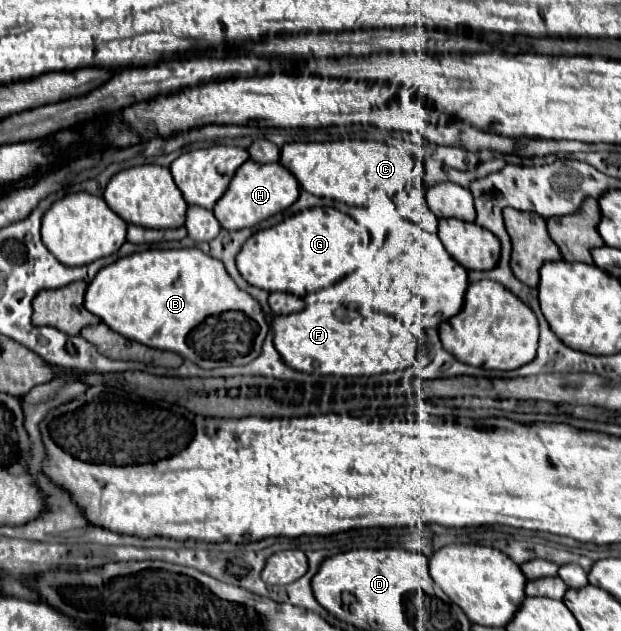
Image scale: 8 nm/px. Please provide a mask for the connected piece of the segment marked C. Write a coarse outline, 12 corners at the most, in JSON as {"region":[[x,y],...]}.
{"region":[[379,141],[287,143],[279,163],[305,191],[357,207],[413,173]]}

